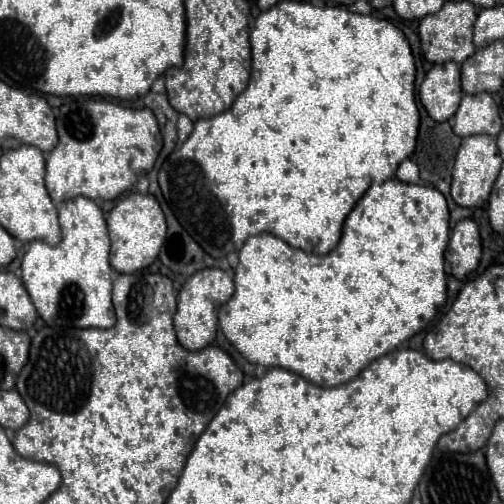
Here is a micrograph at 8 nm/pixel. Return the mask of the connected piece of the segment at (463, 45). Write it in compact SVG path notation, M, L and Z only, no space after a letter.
M447 1L439 13L427 15L419 23L421 49L429 63L445 63L455 61L463 63L471 53L475 53L473 45L473 23L477 17L477 9L471 1Z

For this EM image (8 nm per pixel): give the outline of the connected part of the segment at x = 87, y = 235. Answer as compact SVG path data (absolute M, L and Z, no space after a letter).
M73 197L69 201L62 201L55 205L57 209L57 223L61 227L61 243L51 247L47 245L45 241L31 241L29 243L29 249L27 253L23 255L23 261L21 261L21 279L23 279L23 285L37 309L37 313L41 315L41 319L47 323L47 325L59 325L59 327L79 327L79 329L85 329L85 327L99 327L99 329L109 329L115 325L115 309L113 309L112 303L112 287L113 287L113 275L111 271L116 271L109 265L109 249L111 249L111 243L109 243L109 233L107 233L106 216L103 215L103 211L97 207L97 203L89 197Z

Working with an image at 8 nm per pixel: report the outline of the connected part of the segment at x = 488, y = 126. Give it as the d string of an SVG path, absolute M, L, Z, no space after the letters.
M489 93L465 95L461 99L461 105L455 113L455 127L453 127L453 131L459 137L469 137L479 133L495 137L501 130L499 107Z

